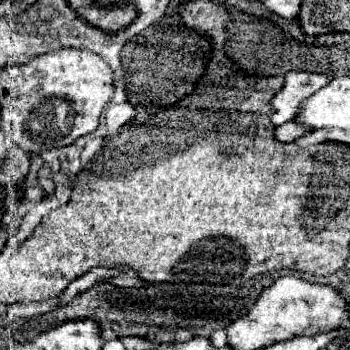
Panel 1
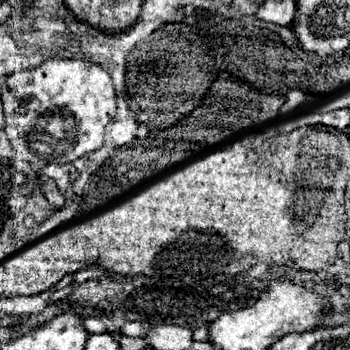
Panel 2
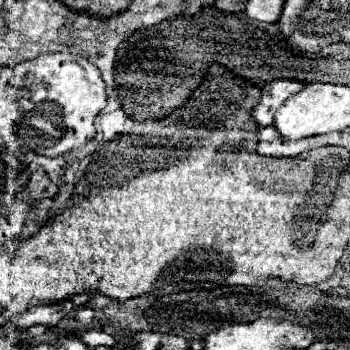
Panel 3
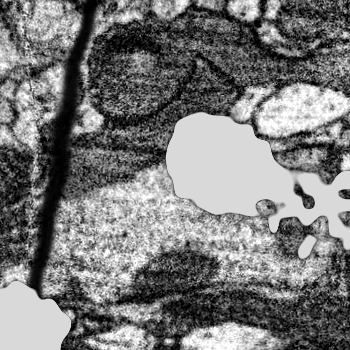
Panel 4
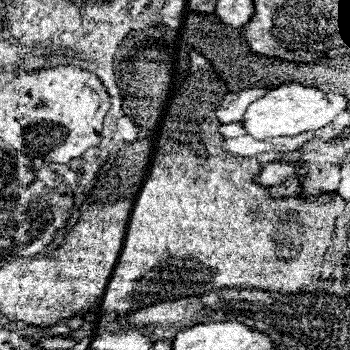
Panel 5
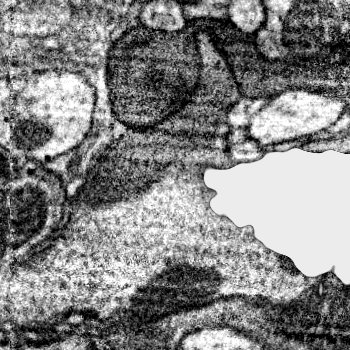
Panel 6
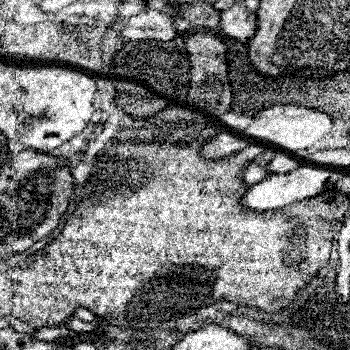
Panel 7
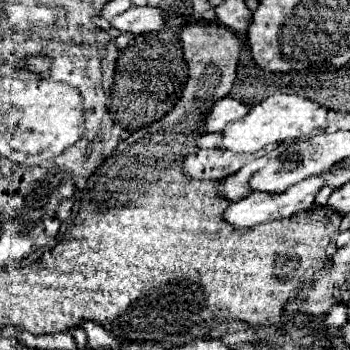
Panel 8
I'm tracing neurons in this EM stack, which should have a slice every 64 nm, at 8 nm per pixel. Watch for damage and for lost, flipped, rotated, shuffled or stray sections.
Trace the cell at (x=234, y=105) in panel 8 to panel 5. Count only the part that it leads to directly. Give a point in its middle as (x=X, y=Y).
(x=234, y=107)

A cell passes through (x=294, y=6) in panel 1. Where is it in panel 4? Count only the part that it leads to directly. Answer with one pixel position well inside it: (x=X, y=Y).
(x=246, y=7)

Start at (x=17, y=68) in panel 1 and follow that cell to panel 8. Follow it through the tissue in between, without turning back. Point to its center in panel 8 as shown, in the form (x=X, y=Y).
(x=27, y=121)

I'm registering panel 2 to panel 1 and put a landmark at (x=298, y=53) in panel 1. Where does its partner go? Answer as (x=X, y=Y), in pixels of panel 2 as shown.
(x=305, y=63)

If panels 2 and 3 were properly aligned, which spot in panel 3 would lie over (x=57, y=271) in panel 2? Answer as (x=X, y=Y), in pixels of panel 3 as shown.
(x=65, y=282)

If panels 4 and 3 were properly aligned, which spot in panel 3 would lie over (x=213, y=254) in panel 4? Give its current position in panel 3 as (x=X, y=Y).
(x=225, y=257)

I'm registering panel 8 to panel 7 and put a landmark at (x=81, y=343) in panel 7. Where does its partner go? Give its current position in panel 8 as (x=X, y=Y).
(x=79, y=347)

